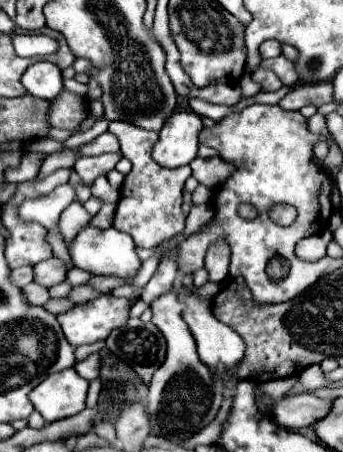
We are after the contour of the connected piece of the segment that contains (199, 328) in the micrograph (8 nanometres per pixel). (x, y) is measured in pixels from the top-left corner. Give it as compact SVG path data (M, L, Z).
M207 283L203 287L193 287L193 289L189 289L189 287L177 287L177 295L185 303L183 319L189 325L189 329L191 329L195 341L197 341L199 359L209 369L215 369L221 375L225 375L225 371L237 367L239 361L243 359L243 355L245 355L245 343L243 343L243 339L231 327L227 327L225 323L221 323L219 319L215 319L215 315L211 311L211 301L213 301L213 295L217 291L219 291L219 285L213 285L213 283Z

